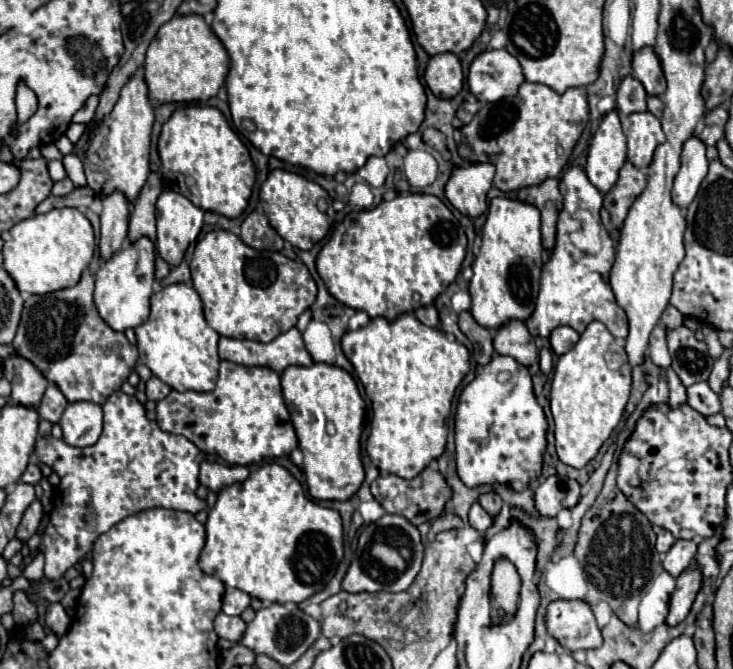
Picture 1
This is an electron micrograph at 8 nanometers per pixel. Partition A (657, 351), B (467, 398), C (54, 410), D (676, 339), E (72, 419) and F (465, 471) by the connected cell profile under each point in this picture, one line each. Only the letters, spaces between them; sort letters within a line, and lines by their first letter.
A
B F
C
D
E

